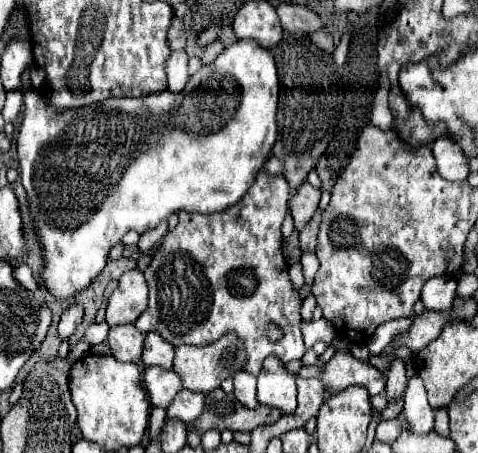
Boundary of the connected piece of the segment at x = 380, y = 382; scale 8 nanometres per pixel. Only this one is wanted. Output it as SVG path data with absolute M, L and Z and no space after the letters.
M336 351L318 379L324 387L330 387L332 393L342 391L350 385L364 385L374 397L386 387L384 373L378 367L352 357L350 351Z

